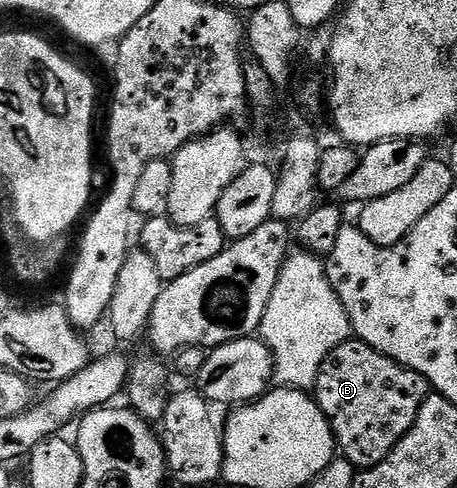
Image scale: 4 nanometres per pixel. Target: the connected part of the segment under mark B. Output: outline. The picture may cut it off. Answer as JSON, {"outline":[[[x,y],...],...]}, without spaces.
{"outline":[[[357,339],[340,343],[340,347],[336,347],[336,351],[332,351],[328,359],[324,359],[312,390],[314,400],[330,421],[337,452],[346,456],[343,457],[345,464],[354,466],[358,471],[371,469],[388,459],[400,439],[408,435],[412,423],[416,423],[416,415],[420,415],[420,407],[431,393],[430,384],[424,379],[424,375],[396,363]]]}

